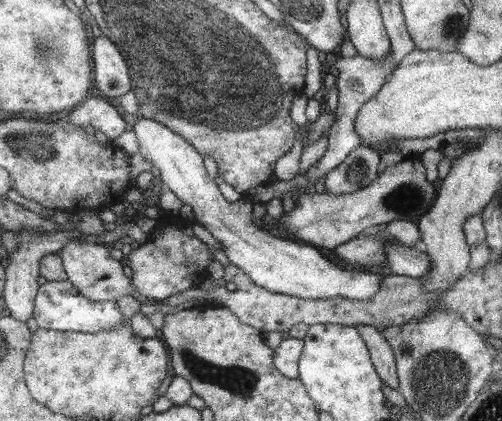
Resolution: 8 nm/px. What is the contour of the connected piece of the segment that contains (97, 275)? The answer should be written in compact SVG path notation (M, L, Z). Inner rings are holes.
M85 236L78 237L67 244L59 255L64 259L64 266L73 286L81 292L81 296L91 301L116 302L119 297L131 296L131 291L135 290L134 279L125 273L125 259L113 259L109 249L94 240L87 240Z

